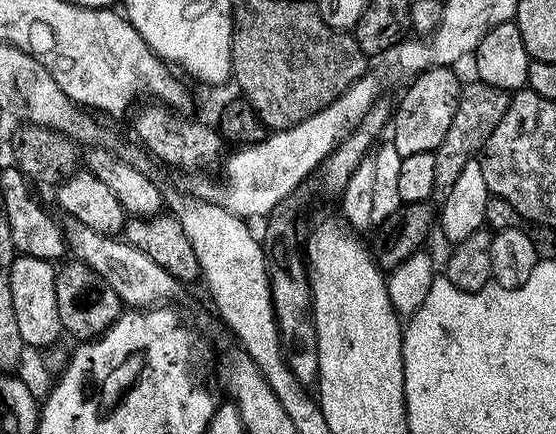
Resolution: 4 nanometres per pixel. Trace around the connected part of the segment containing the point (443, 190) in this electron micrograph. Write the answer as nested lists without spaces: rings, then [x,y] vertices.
[[[478,80],[464,81],[459,91],[457,112],[453,112],[453,124],[449,124],[449,132],[445,132],[445,140],[433,152],[433,188],[435,189],[434,201],[442,204],[461,176],[462,169],[467,161],[474,159],[483,149],[485,140],[489,140],[489,132],[501,122],[505,116],[505,108],[509,108],[511,94],[501,88],[493,88],[493,84],[485,84]]]

